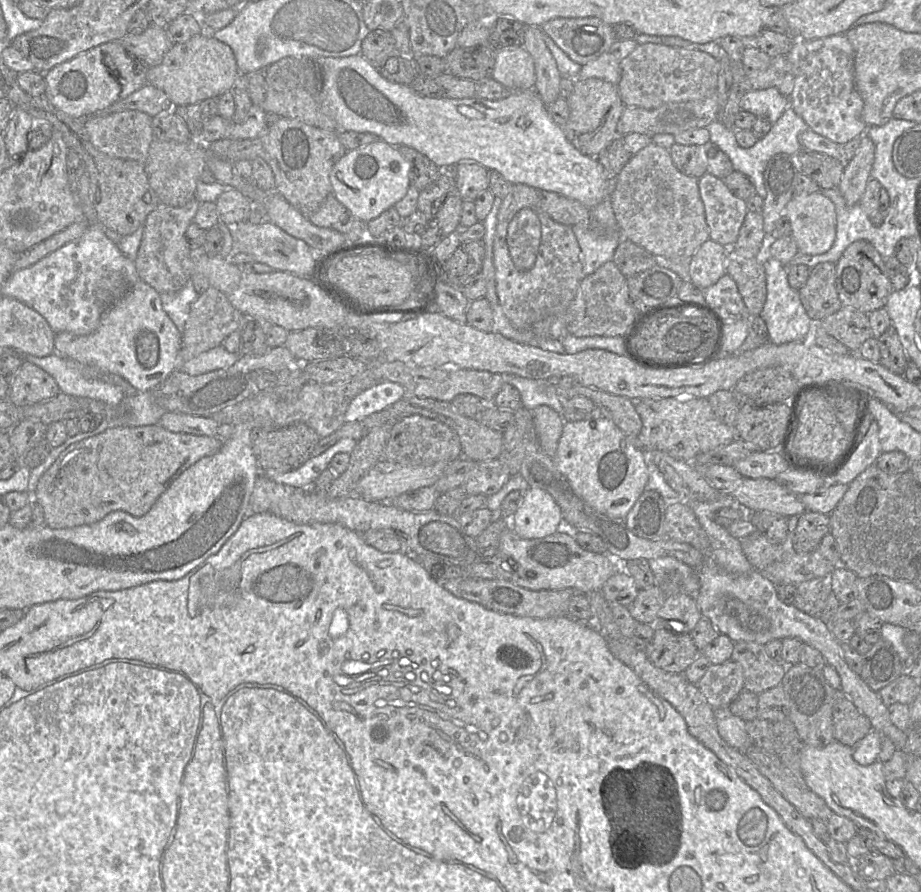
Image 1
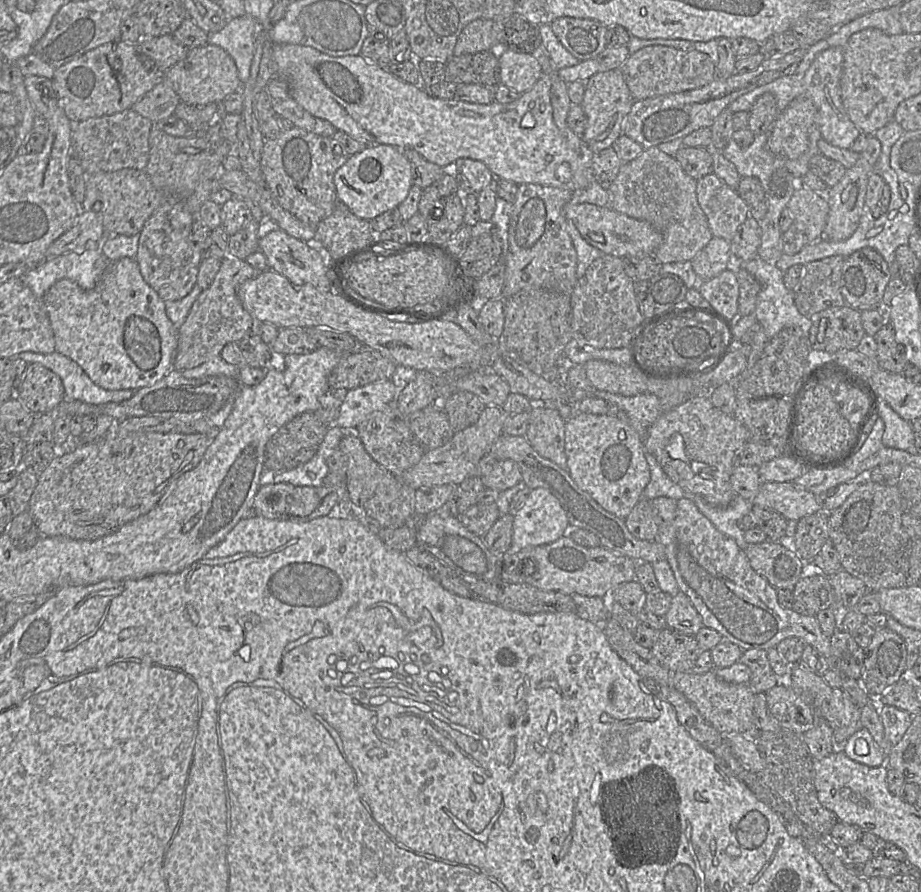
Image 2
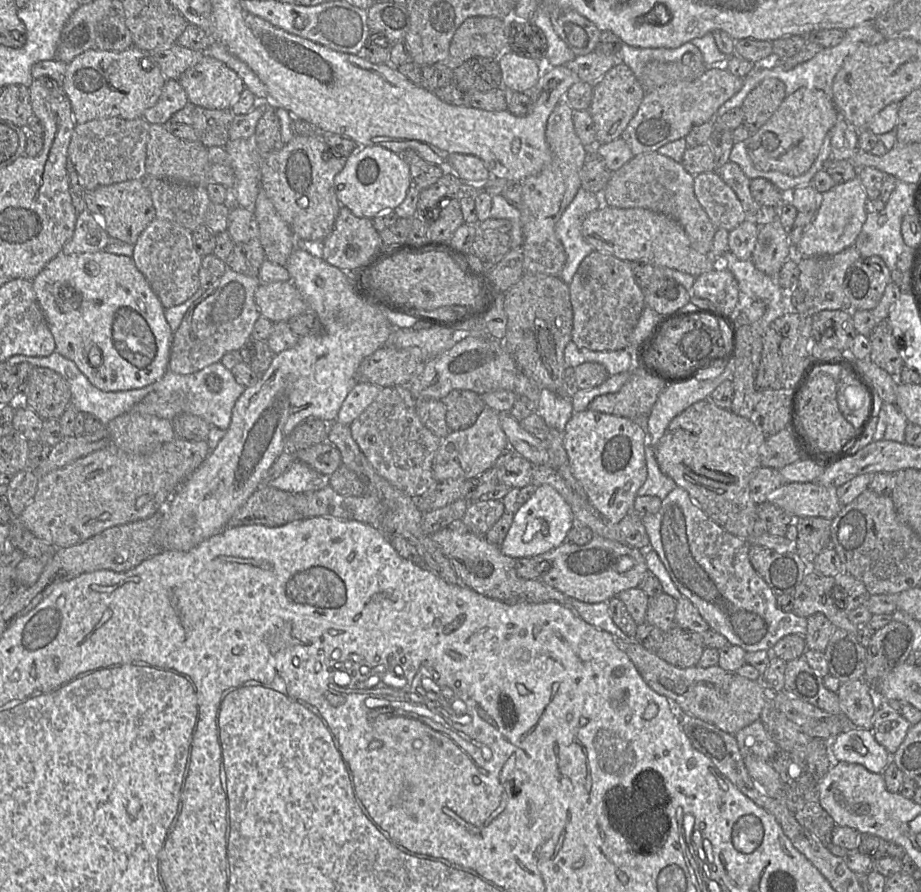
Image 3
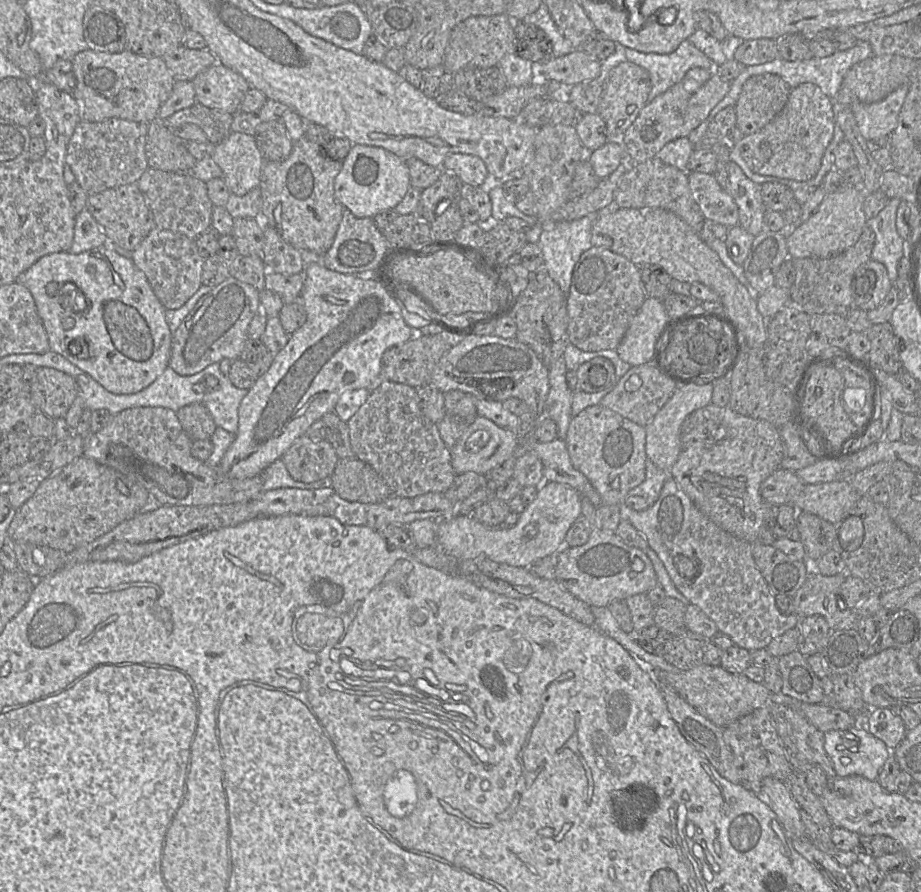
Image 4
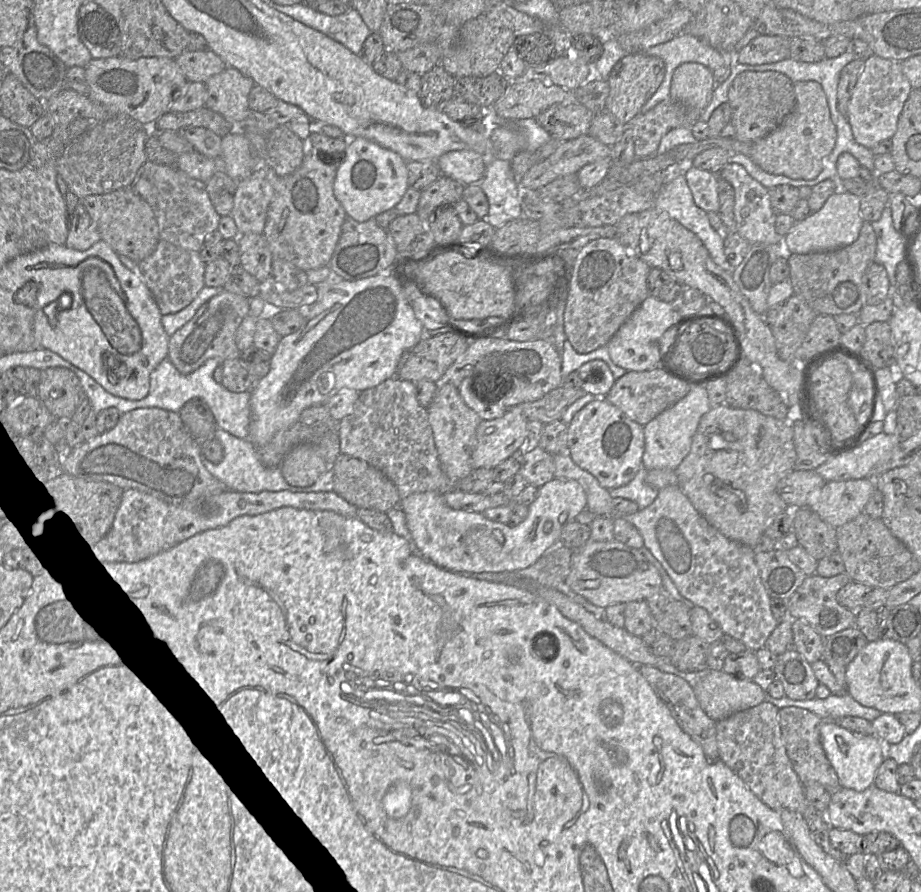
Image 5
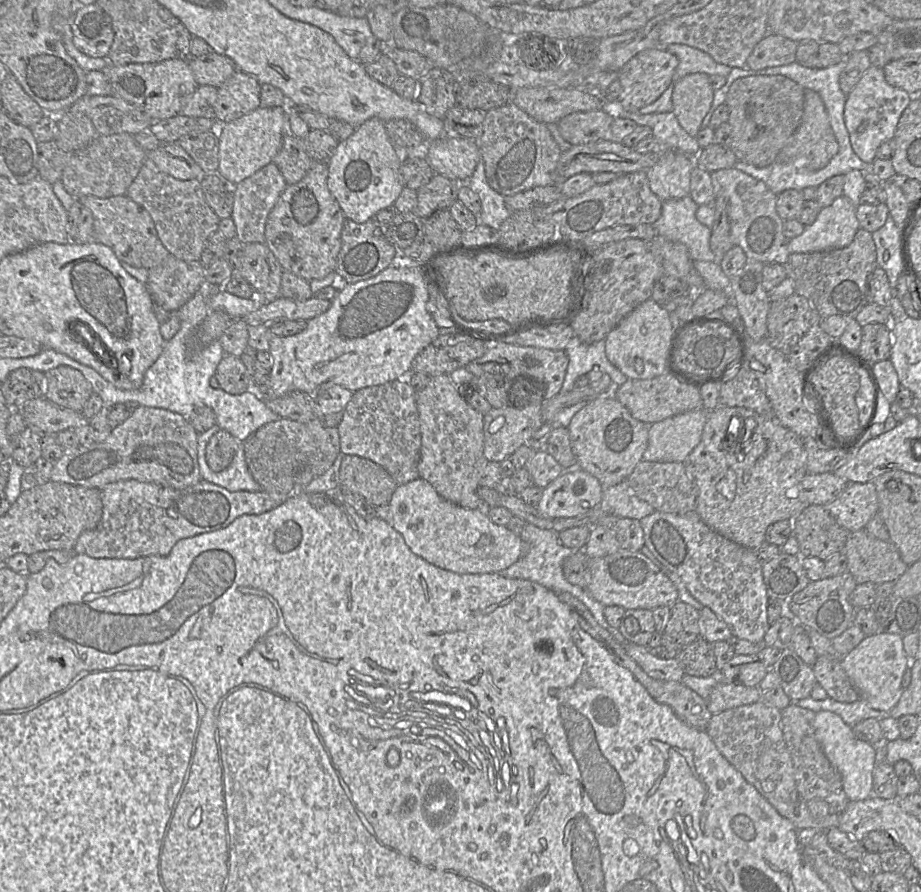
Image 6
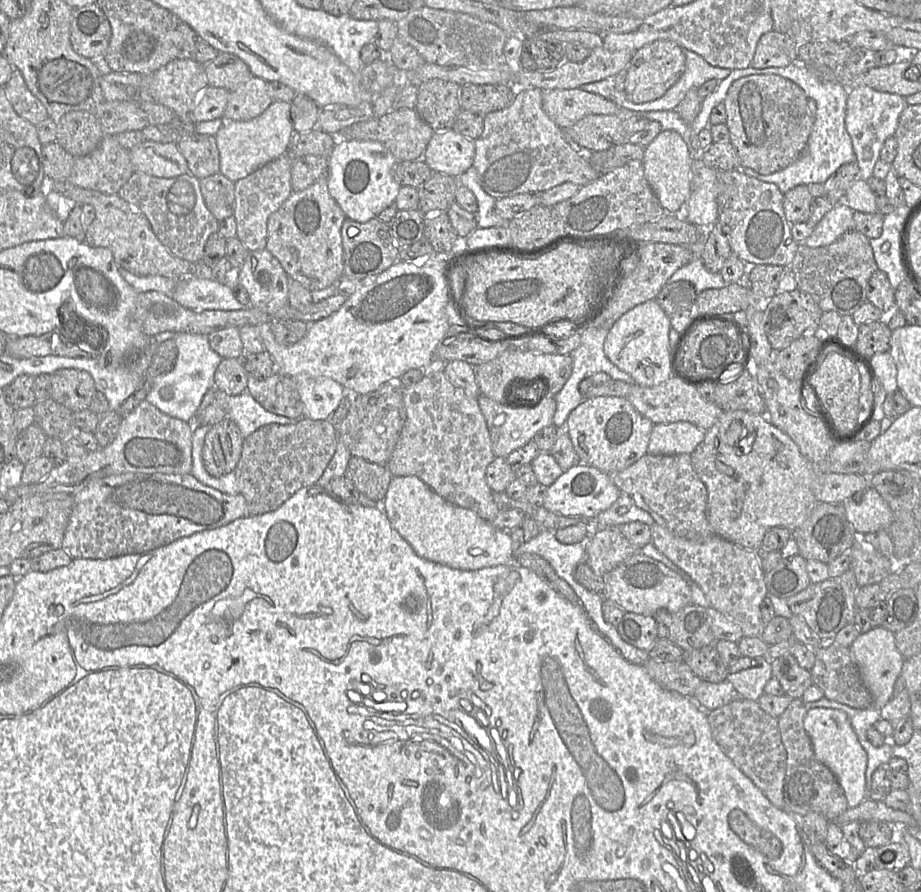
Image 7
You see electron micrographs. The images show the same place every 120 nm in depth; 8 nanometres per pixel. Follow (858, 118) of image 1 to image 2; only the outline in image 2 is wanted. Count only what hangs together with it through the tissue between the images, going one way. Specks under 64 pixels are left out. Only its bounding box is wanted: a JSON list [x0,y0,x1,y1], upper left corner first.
[805,47,861,149]

